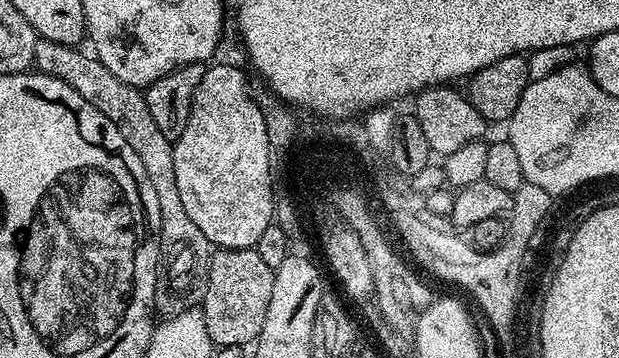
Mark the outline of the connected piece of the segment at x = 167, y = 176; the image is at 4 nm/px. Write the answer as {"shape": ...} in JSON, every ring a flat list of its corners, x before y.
{"shape":[[37,39,32,63,35,71,45,72,78,90,78,94,82,94,82,98,86,98,90,106,102,110,102,114,106,114,106,118,110,118,110,122,114,122,122,130,122,138,126,138,127,144,134,149,134,154,138,154,142,167,146,170,146,178,150,178,150,186,154,186,154,195,158,198,160,263,156,308,162,310,162,314,166,316,199,308,204,303,208,267,214,248,182,206,182,197,178,195,178,181,174,179,173,141,168,140,166,134,158,130,154,118,150,118,150,106,146,106,146,98,141,89,122,82,122,78,114,78,114,74,110,74,110,70,106,70,106,66,102,66,95,55,87,51,79,52,80,50,71,44]]}

